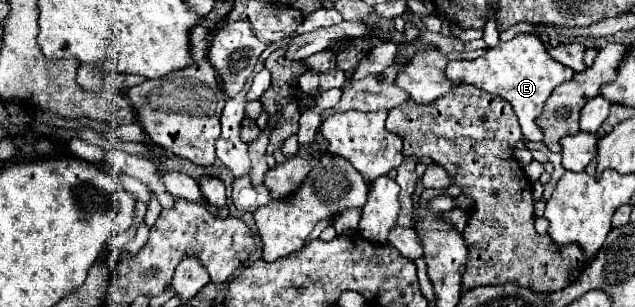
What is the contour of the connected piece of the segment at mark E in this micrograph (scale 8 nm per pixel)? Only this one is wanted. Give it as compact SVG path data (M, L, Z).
M519 34L509 42L499 42L493 48L487 48L483 56L477 60L453 60L447 64L445 76L453 84L473 84L489 94L495 94L511 104L519 118L519 126L525 140L541 142L543 134L535 124L535 118L541 114L545 100L549 98L551 90L567 80L573 78L573 70L555 62L543 42L533 34Z

